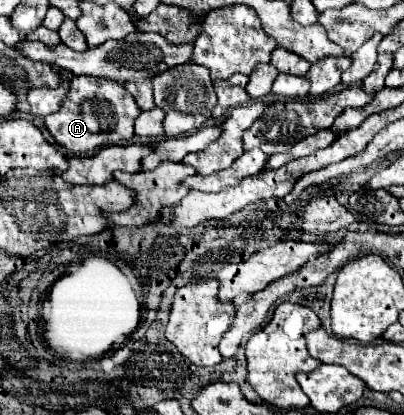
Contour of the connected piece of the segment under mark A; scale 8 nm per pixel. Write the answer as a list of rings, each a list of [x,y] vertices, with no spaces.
[[[74,77],[70,81],[66,97],[60,103],[60,109],[48,115],[44,119],[44,125],[60,147],[78,155],[96,153],[102,147],[130,141],[134,137],[134,121],[138,115],[140,107],[120,83],[94,77]]]

